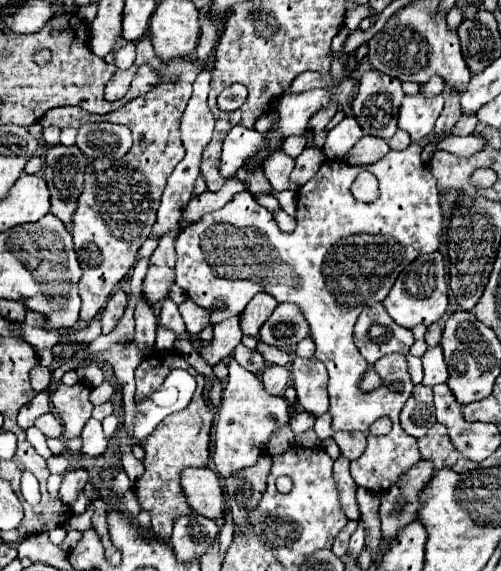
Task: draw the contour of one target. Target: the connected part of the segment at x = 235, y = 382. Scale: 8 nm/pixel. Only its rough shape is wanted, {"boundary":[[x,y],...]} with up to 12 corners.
{"boundary":[[227,362],[215,426],[219,476],[253,466],[289,422],[285,398]]}

